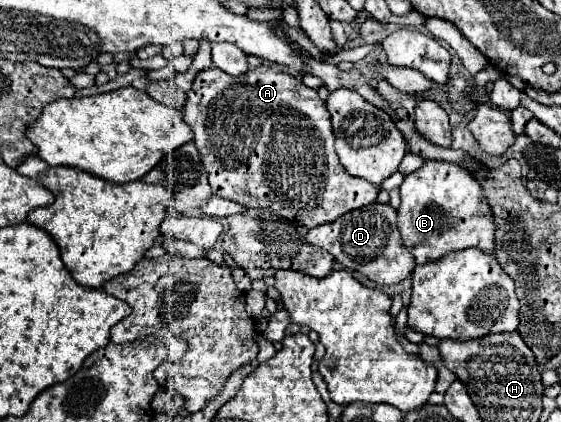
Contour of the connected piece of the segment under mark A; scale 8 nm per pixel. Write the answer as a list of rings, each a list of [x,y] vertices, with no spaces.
[[[269,63],[259,69],[249,69],[241,77],[231,77],[219,69],[201,71],[187,93],[183,119],[195,133],[195,147],[201,153],[201,163],[209,173],[213,193],[247,209],[269,209],[279,219],[311,229],[323,223],[333,223],[347,211],[373,203],[379,195],[377,185],[351,177],[339,163],[333,149],[335,137],[329,111],[317,91],[309,89],[301,79],[275,71]]]

